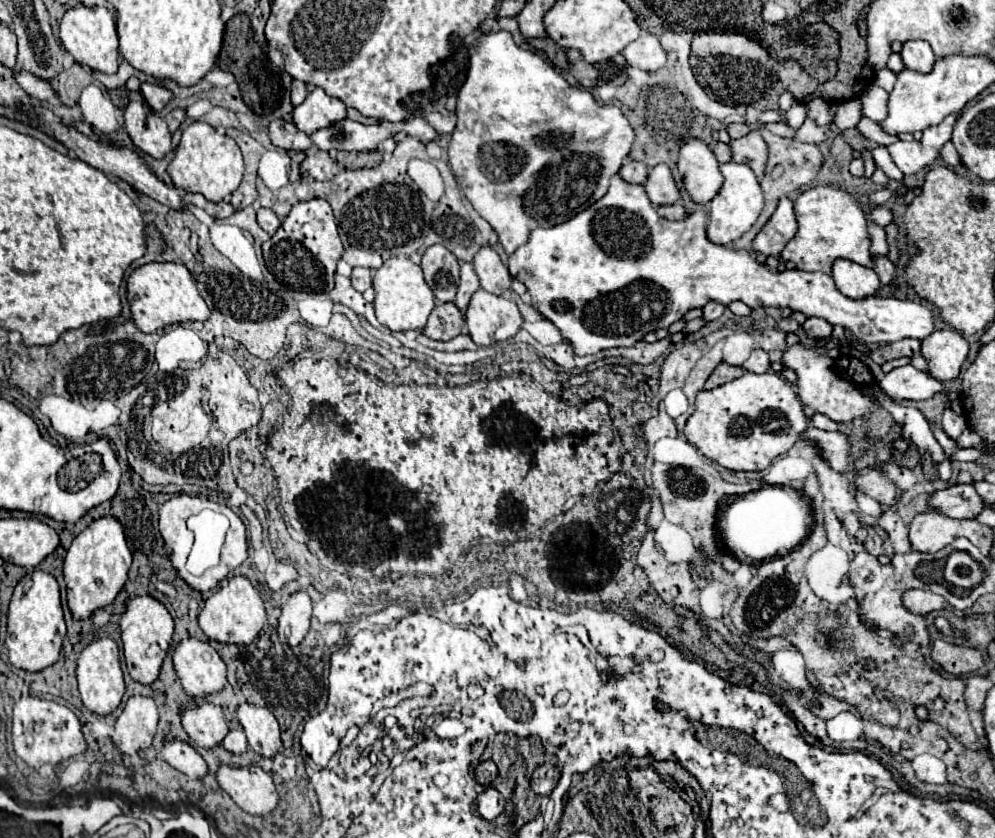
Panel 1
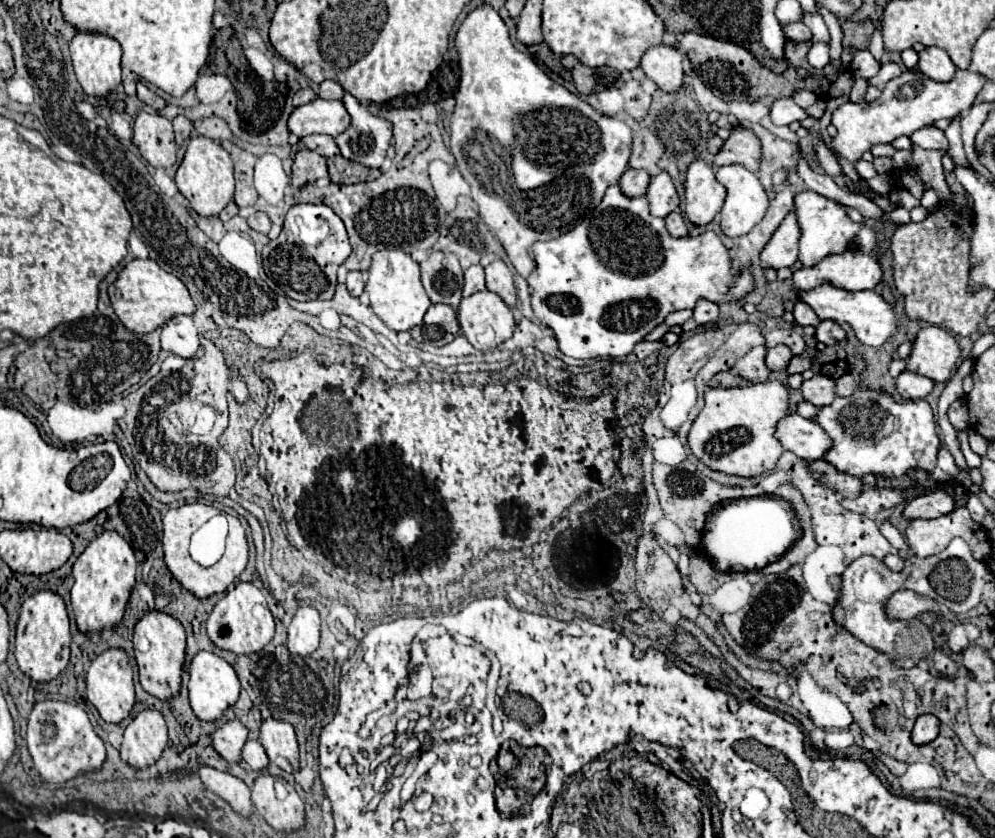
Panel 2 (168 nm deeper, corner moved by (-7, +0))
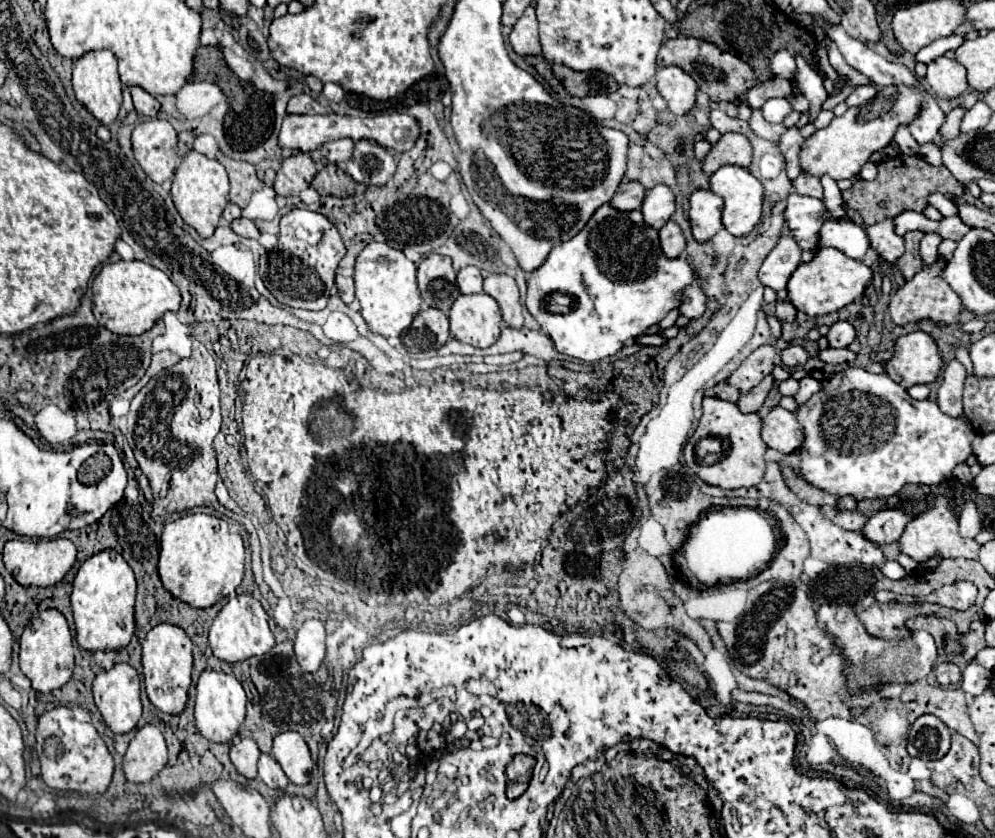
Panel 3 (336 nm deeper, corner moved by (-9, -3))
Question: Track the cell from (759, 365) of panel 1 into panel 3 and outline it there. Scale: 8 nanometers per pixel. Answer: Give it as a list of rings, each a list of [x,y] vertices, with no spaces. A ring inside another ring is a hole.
[[[789,344],[785,350],[783,350],[783,364],[785,366],[799,366],[799,364],[805,364],[809,354],[803,346],[795,346],[795,344]]]

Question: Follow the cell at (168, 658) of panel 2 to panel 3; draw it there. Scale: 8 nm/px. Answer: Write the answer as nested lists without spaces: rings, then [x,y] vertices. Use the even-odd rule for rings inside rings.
[[[159,624],[147,632],[143,640],[143,676],[145,690],[155,708],[165,714],[181,714],[187,704],[187,690],[191,686],[193,672],[193,644],[189,636],[173,624]]]

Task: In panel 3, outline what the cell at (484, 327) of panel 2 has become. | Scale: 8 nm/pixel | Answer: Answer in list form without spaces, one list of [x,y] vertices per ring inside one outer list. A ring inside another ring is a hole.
[[[485,292],[459,296],[449,312],[449,332],[455,340],[487,348],[501,334],[499,304]]]

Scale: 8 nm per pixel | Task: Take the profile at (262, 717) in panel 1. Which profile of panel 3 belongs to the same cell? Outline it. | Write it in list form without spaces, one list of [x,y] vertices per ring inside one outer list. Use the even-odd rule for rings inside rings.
[[[283,732],[275,736],[273,740],[273,756],[279,760],[283,772],[293,784],[307,784],[309,782],[309,772],[313,768],[311,752],[307,742],[303,740],[301,734],[297,732]]]

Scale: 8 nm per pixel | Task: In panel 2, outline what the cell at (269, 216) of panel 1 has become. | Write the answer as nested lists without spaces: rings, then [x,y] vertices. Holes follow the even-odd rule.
[[[257,211],[257,213],[253,213],[249,219],[249,225],[255,229],[255,231],[259,231],[259,233],[269,233],[271,231],[271,219],[267,217],[267,213],[261,213],[261,211]]]

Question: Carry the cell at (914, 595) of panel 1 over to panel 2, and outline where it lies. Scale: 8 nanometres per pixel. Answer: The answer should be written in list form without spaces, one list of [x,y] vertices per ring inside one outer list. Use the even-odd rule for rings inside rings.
[[[901,590],[894,593],[887,601],[885,611],[893,619],[913,619],[913,617],[919,617],[927,611],[935,611],[941,615],[949,613],[941,603],[937,603],[929,597],[923,597],[912,590]]]

